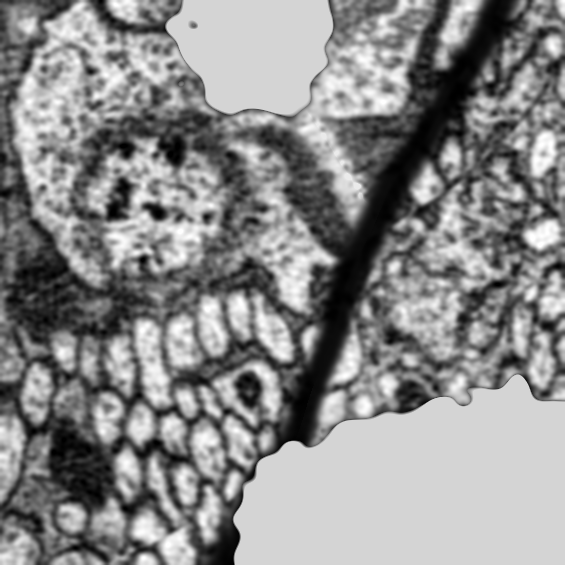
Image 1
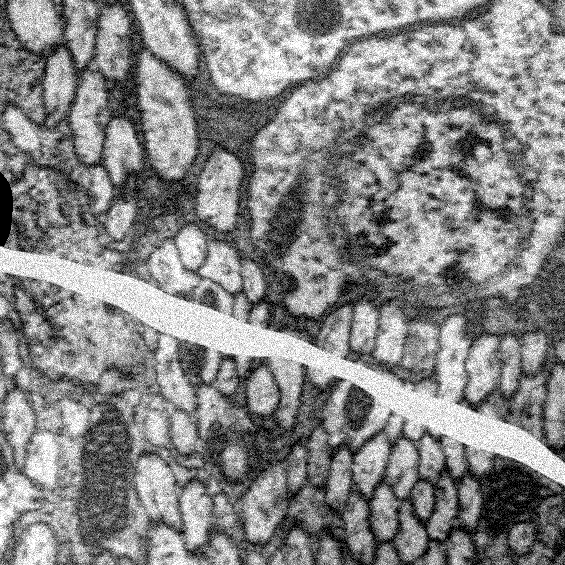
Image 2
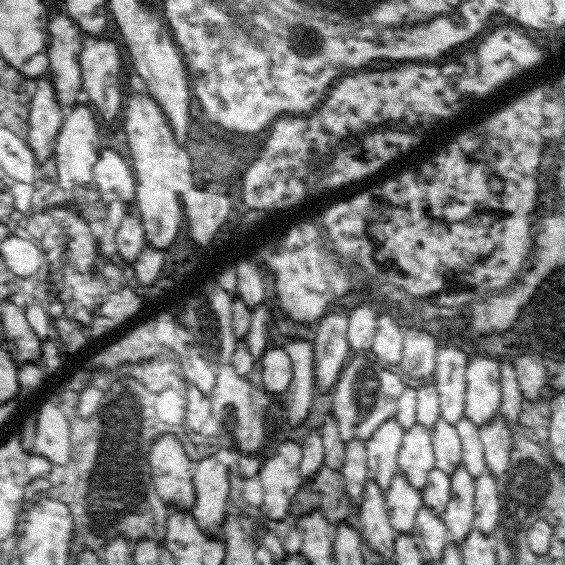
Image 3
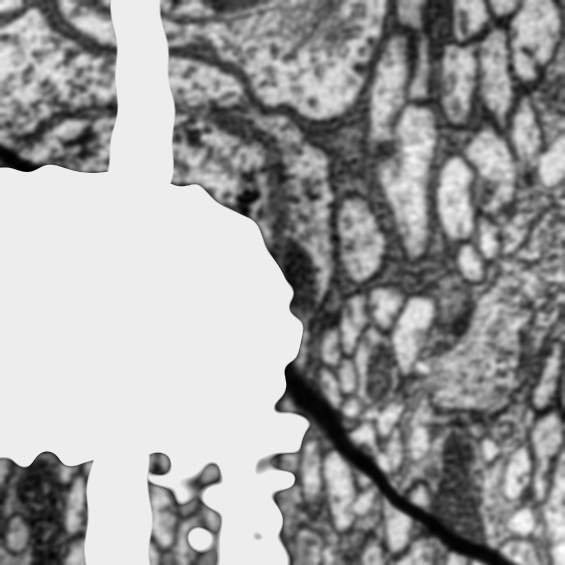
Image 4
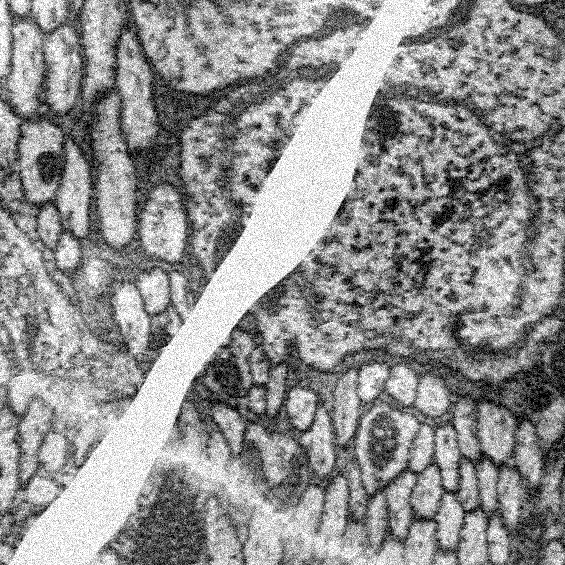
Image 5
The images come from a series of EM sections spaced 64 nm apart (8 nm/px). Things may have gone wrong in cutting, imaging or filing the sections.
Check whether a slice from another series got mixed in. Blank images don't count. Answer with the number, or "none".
none

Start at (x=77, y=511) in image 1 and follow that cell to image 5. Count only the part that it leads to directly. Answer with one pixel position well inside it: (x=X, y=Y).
(x=555, y=561)

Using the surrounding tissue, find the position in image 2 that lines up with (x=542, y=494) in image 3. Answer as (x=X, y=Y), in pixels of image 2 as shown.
(x=525, y=503)

